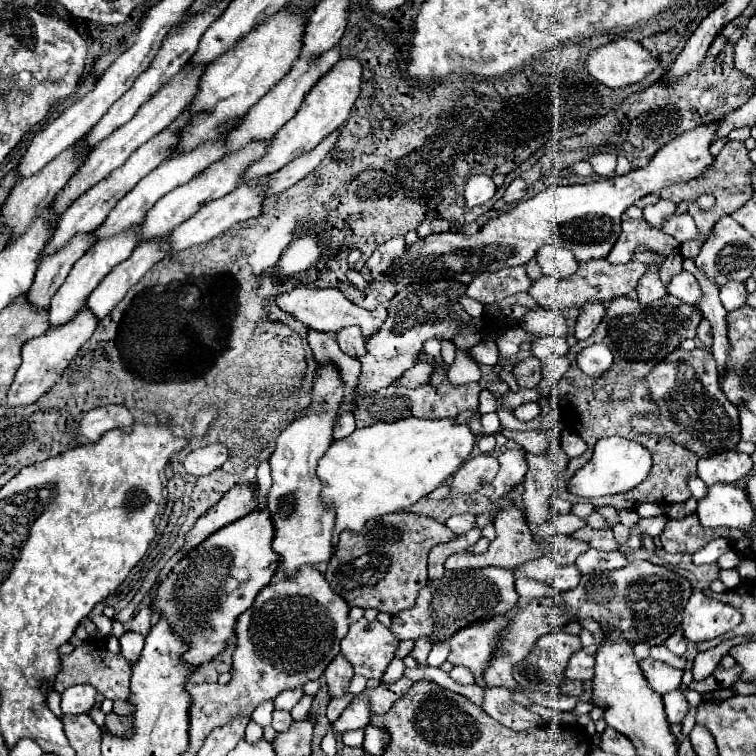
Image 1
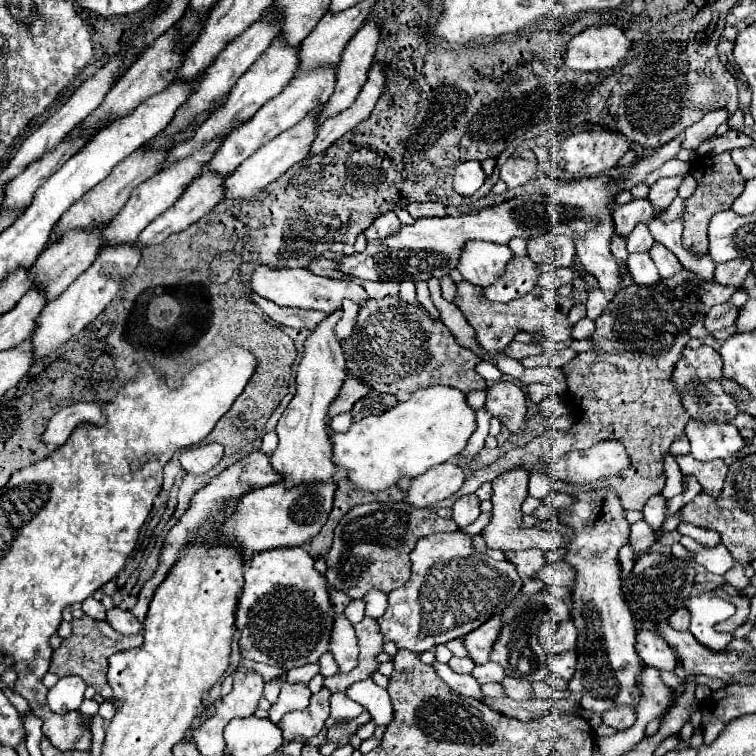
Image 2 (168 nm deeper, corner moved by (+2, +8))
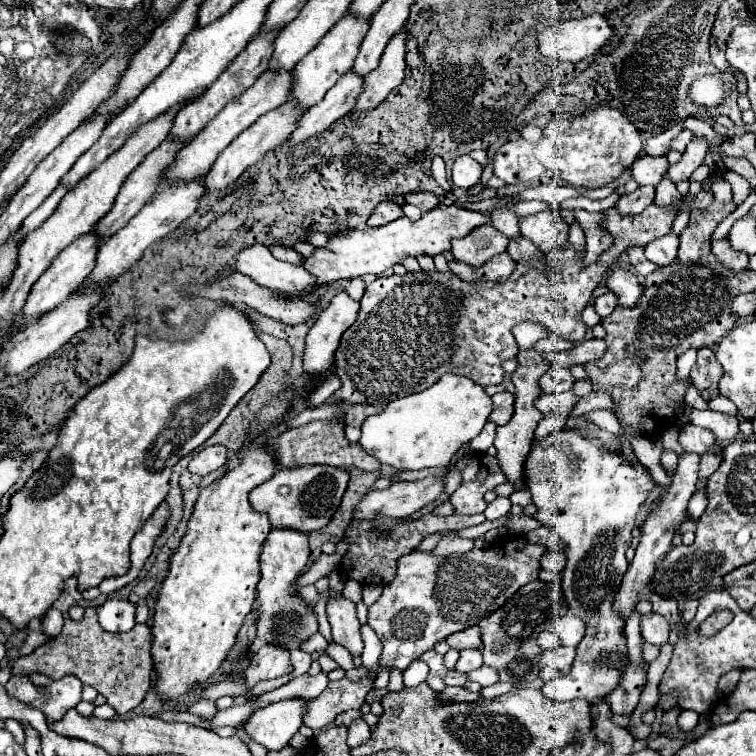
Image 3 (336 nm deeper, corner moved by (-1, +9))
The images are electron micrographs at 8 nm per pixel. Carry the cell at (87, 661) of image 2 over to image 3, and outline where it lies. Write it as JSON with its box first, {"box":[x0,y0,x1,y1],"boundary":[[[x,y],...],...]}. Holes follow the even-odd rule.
{"box":[12,607,154,715],"boundary":[[[86,607],[82,621],[74,623],[66,619],[62,633],[34,653],[20,657],[14,667],[12,675],[30,675],[40,673],[50,679],[60,679],[66,673],[76,675],[84,685],[94,687],[100,695],[106,697],[106,703],[114,707],[116,713],[124,715],[132,711],[136,705],[142,703],[146,691],[150,689],[150,669],[154,667],[150,661],[150,645],[152,635],[148,625],[136,625],[126,633],[106,633],[98,625],[96,609]]]}

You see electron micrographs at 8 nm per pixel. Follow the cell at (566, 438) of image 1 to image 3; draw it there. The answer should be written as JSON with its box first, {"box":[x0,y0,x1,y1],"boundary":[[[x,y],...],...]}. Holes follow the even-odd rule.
{"box":[571,391,616,416],"boundary":[[[592,391],[592,393],[584,395],[571,411],[571,416],[586,415],[586,413],[596,411],[596,409],[606,409],[606,411],[614,413],[616,409],[614,409],[612,395],[606,391]]]}

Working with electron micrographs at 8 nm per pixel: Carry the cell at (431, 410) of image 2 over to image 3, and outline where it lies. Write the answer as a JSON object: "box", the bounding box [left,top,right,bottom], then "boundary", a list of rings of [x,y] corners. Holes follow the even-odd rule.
{"box":[360,375,492,471],"boundary":[[[444,375],[426,391],[390,401],[382,413],[370,415],[362,425],[360,445],[380,463],[392,465],[398,471],[426,467],[446,469],[456,451],[482,431],[490,413],[492,399],[484,387],[478,387],[462,375]]]}

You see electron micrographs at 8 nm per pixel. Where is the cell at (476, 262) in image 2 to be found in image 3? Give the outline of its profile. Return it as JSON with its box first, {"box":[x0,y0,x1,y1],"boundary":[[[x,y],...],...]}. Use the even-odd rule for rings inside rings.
{"box":[450,225,508,267],"boundary":[[[482,225],[470,231],[470,235],[454,239],[450,251],[454,259],[466,261],[472,267],[480,267],[490,257],[504,253],[506,245],[508,245],[508,237],[504,233],[500,233],[492,225]]]}

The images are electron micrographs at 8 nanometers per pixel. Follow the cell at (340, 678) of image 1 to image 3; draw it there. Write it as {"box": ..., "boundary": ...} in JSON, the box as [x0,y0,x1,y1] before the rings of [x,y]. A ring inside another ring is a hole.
{"box":[326,595,364,657],"boundary":[[[338,595],[326,603],[326,613],[332,625],[334,641],[346,647],[352,653],[352,657],[360,655],[364,645],[360,637],[360,623],[356,617],[356,605],[350,599]]]}

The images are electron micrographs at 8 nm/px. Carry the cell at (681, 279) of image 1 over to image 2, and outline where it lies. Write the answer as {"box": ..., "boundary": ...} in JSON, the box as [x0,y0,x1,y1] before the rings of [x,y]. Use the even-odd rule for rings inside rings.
{"box":[649,244,683,278],"boundary":[[[655,244],[655,246],[649,250],[649,254],[651,254],[651,258],[653,258],[653,262],[655,262],[661,278],[673,278],[679,270],[683,270],[681,262],[679,262],[679,260],[675,258],[675,254],[671,254],[665,246]]]}

